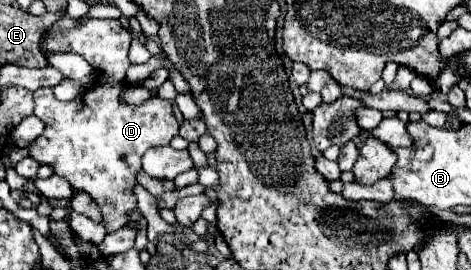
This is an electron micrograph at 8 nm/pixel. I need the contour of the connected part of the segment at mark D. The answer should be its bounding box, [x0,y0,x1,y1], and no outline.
[28,16,178,232]

